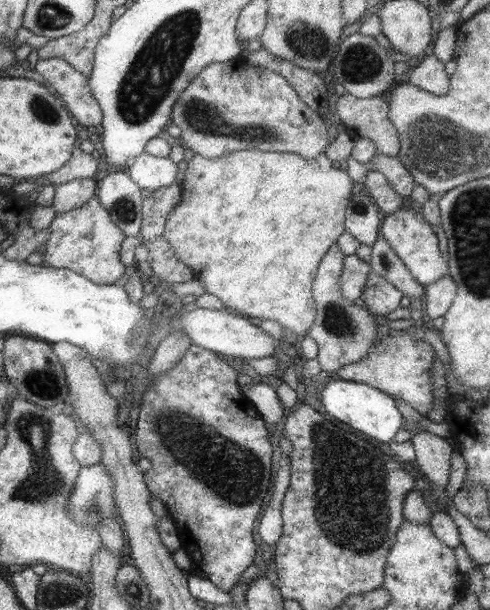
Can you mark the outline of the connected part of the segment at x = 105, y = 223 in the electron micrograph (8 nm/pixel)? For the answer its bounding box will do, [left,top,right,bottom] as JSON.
[42,195,125,284]

